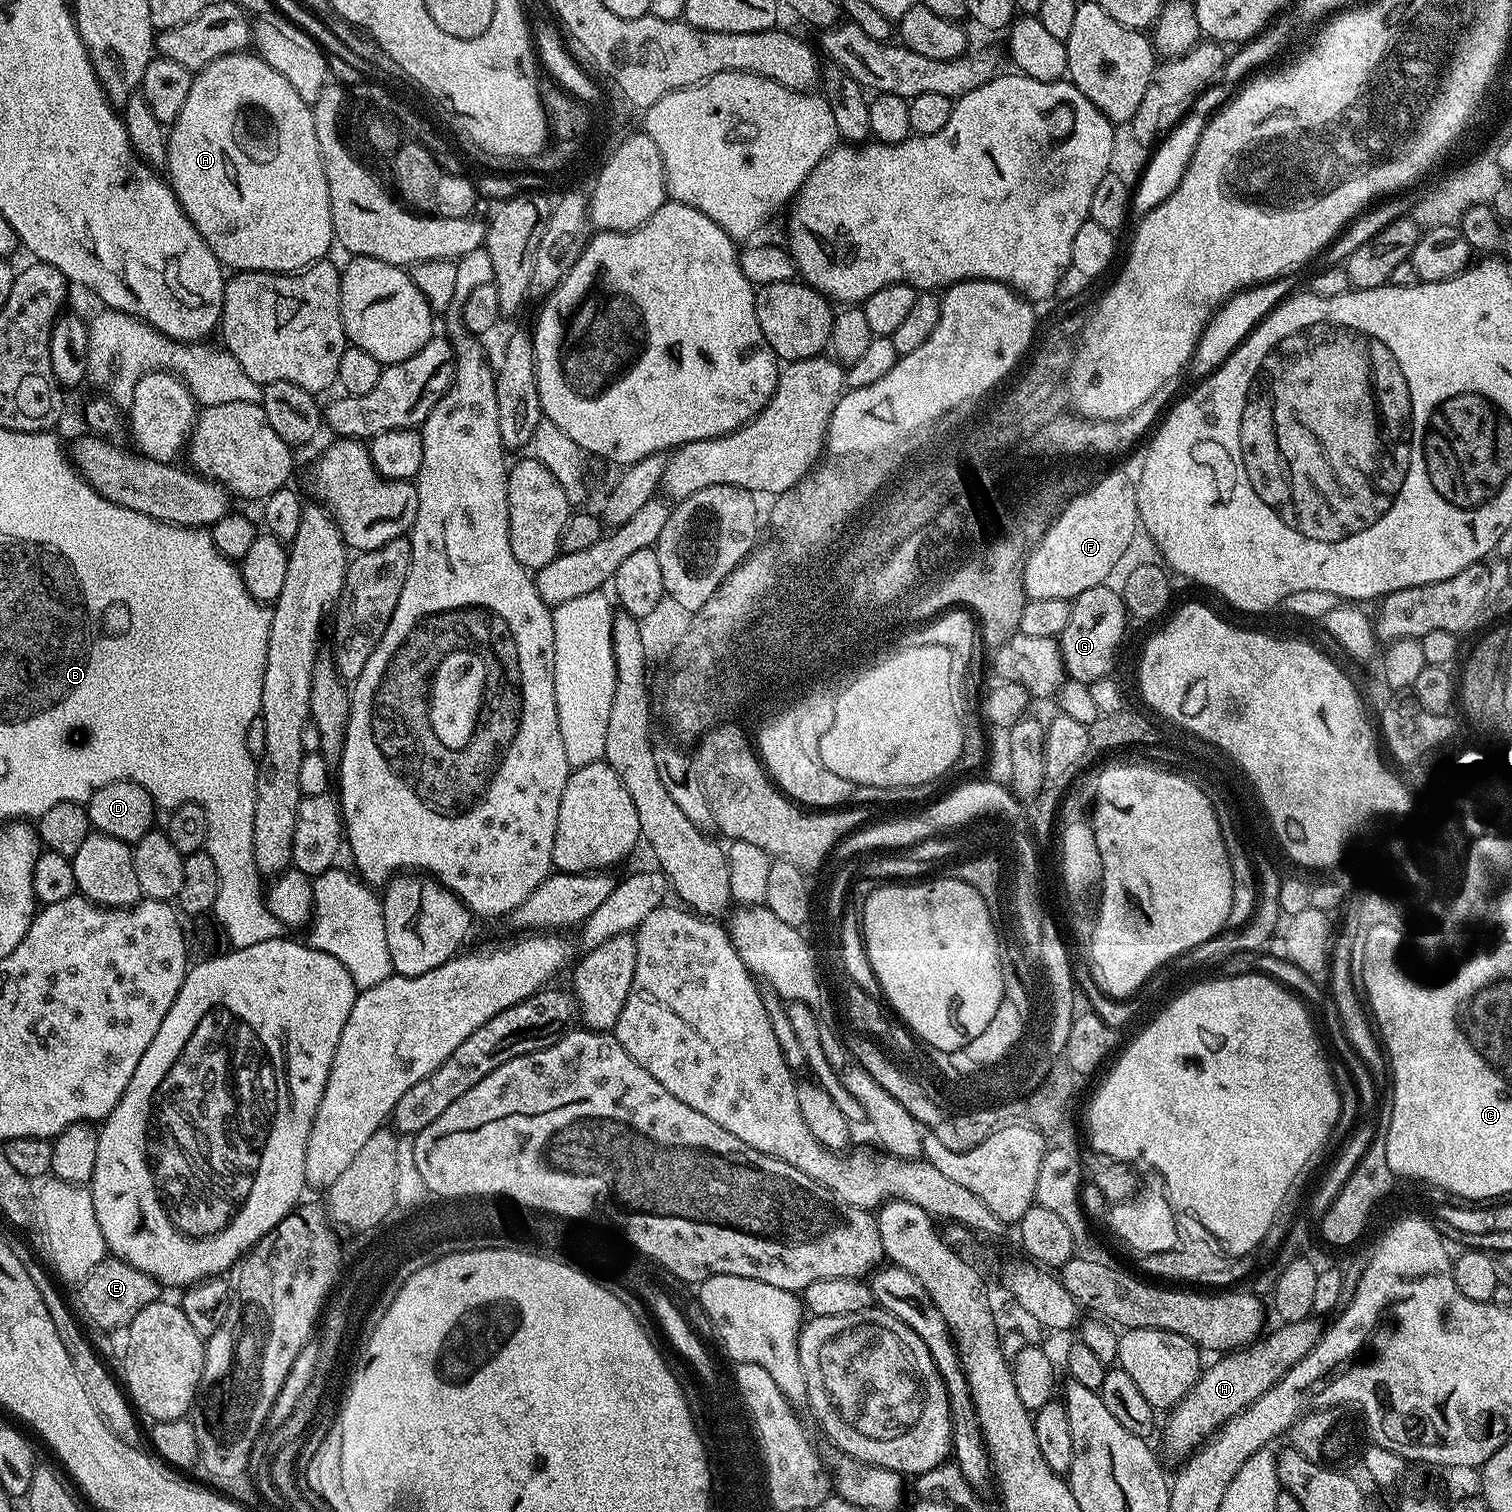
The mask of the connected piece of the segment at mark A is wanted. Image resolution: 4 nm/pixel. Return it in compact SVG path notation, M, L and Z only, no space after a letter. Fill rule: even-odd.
M247 51L230 53L228 56L220 57L216 61L210 62L205 68L197 71L192 78L192 85L190 86L190 94L186 98L185 105L182 106L182 114L178 114L178 118L172 125L168 132L168 162L166 165L166 179L172 185L174 194L178 198L178 202L182 206L182 210L186 214L186 218L190 218L190 222L194 222L194 226L198 230L198 234L202 234L202 238L206 242L206 246L210 246L210 250L214 250L214 254L220 259L220 263L224 265L225 269L235 270L236 272L275 272L277 274L291 274L293 272L301 271L317 264L318 261L325 259L329 255L328 251L334 248L334 237L332 234L332 215L330 214L330 190L326 186L326 170L324 169L324 159L318 150L318 134L314 131L314 120L312 114L312 107L308 105L305 100L297 93L295 93L294 86L287 82L282 74L278 74L272 66L265 60L261 59L259 55L251 54L248 56Z

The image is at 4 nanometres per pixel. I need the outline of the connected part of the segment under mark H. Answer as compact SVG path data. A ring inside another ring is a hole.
M1309 1318L1293 1324L1281 1323L1277 1332L1270 1336L1265 1335L1247 1350L1225 1355L1209 1368L1207 1365L1201 1371L1200 1378L1193 1388L1167 1413L1168 1425L1164 1428L1164 1440L1168 1443L1169 1450L1174 1455L1180 1456L1179 1458L1187 1457L1195 1452L1221 1424L1240 1412L1245 1412L1259 1396L1273 1388L1283 1378L1284 1373L1289 1372L1319 1342L1322 1324L1316 1320L1319 1319Z

